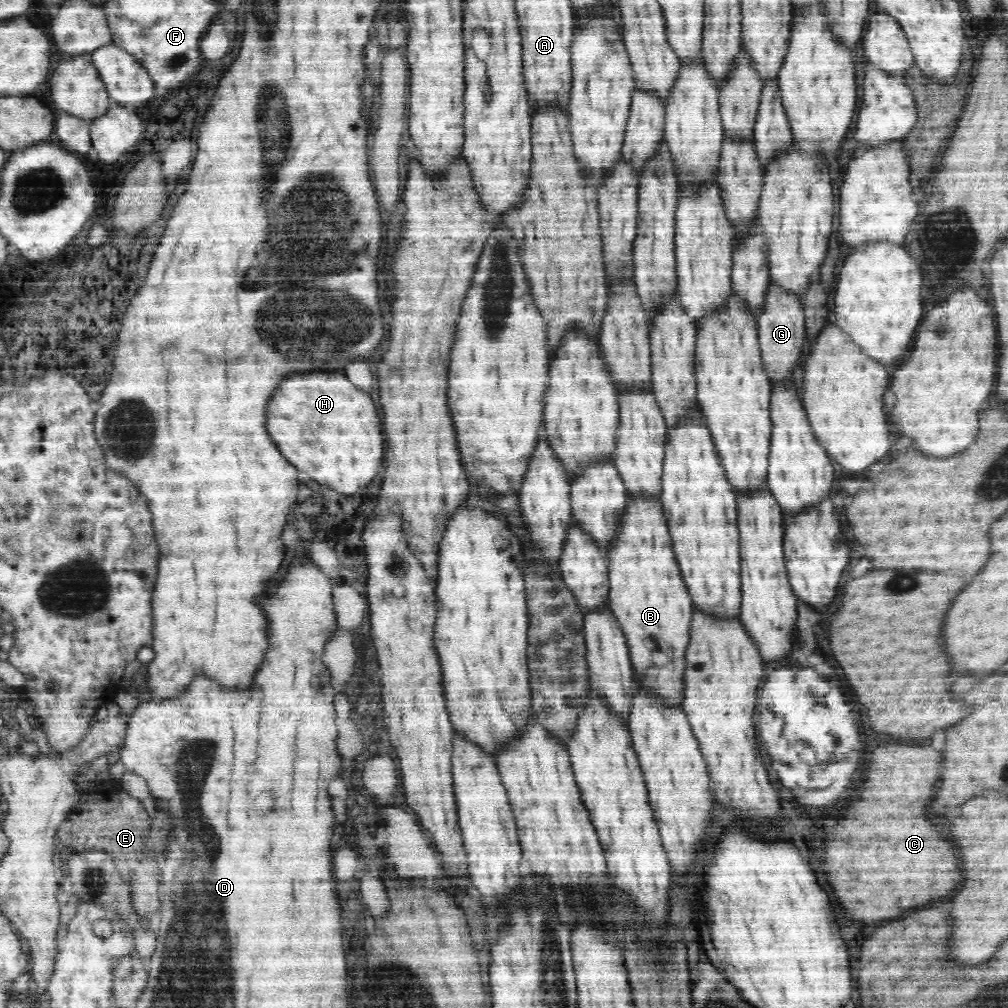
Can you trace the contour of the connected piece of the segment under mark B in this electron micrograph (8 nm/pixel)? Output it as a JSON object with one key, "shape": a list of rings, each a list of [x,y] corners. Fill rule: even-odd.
{"shape":[[[630,496],[630,512],[626,512],[626,528],[622,528],[622,540],[614,548],[614,556],[609,559],[609,600],[608,606],[618,621],[626,638],[630,660],[635,672],[635,682],[643,694],[653,695],[666,708],[680,708],[685,698],[684,652],[689,646],[689,636],[694,606],[686,592],[686,583],[678,572],[678,562],[674,560],[674,547],[663,515],[660,500],[639,500],[640,496]]]}

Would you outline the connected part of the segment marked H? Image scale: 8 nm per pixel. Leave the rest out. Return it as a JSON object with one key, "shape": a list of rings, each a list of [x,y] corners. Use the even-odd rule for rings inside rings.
{"shape":[[[342,374],[294,376],[294,380],[286,380],[286,384],[282,384],[282,392],[278,392],[278,396],[274,396],[274,404],[270,404],[270,432],[274,432],[274,440],[278,440],[278,448],[286,452],[286,460],[290,460],[290,464],[306,472],[316,482],[328,484],[332,490],[342,494],[356,494],[360,488],[368,486],[384,462],[382,422],[372,398],[350,384]]]}

